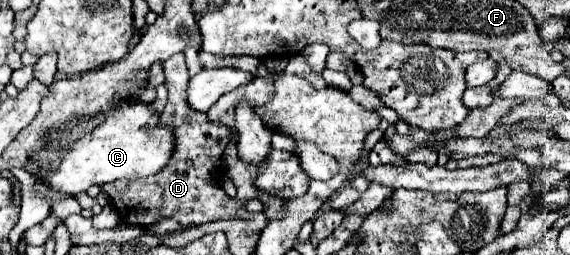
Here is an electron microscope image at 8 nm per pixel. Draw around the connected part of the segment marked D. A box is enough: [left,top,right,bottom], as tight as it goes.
[101,54,249,226]

